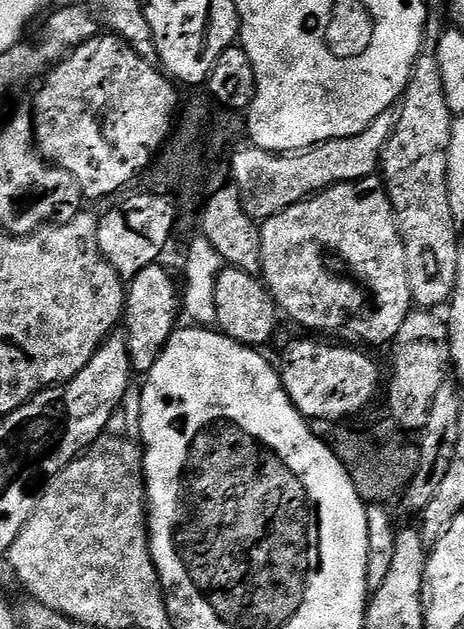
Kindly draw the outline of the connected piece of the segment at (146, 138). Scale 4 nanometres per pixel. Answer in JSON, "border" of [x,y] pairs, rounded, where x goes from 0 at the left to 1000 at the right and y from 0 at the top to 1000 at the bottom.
{"border":[[[248,54],[226,56],[170,70],[106,113],[73,170],[78,240],[106,261],[159,277],[190,315],[246,310],[334,251],[336,240],[341,248],[375,208],[371,183],[379,178],[381,135],[330,97],[302,91],[274,65]]]}

